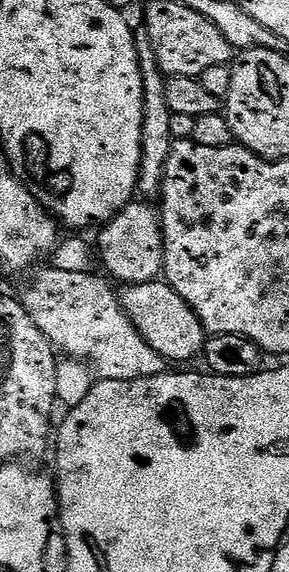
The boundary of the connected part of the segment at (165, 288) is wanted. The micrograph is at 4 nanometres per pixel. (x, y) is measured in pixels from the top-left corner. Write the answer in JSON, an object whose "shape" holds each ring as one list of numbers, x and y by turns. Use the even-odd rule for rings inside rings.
{"shape":[[131,284,121,289,120,299,123,310,130,316,136,330,156,354,162,355,169,362,190,360,193,356,203,355,208,333,188,302,184,302,184,298,180,298,180,294,176,294,176,290,169,284]]}

